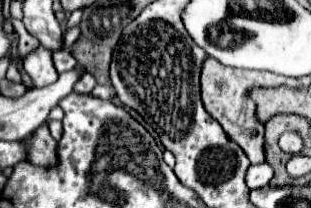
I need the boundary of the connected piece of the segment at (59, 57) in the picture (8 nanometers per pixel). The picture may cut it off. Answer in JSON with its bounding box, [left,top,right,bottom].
[54,49,76,73]

